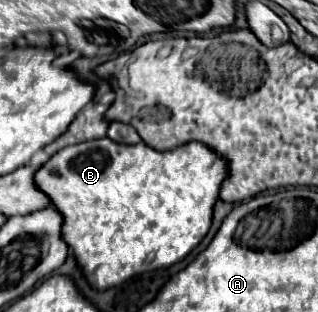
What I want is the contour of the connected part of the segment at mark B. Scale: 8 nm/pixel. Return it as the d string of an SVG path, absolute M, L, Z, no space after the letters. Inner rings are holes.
M99 138L67 146L53 154L35 172L35 184L53 202L55 210L61 212L61 238L73 252L85 282L93 290L107 290L121 286L137 274L181 262L209 232L213 204L217 202L219 186L225 176L225 160L201 142L189 142L175 150L157 152L143 142L123 146L109 138Z

